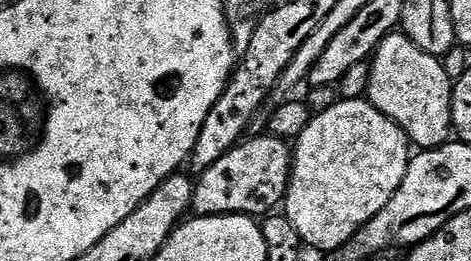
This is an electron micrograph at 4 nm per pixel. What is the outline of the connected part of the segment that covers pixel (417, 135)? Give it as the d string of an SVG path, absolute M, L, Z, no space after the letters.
M392 32L383 39L381 45L375 49L373 55L373 61L371 62L371 79L369 80L369 88L367 89L366 97L369 99L372 106L377 107L383 115L389 120L393 120L405 131L408 139L419 150L432 150L438 146L443 145L444 142L448 141L452 137L453 131L451 128L451 87L453 85L452 75L447 75L447 70L442 66L440 59L434 54L426 54L421 48L417 48L417 44L413 44L407 39L407 35L402 32Z

